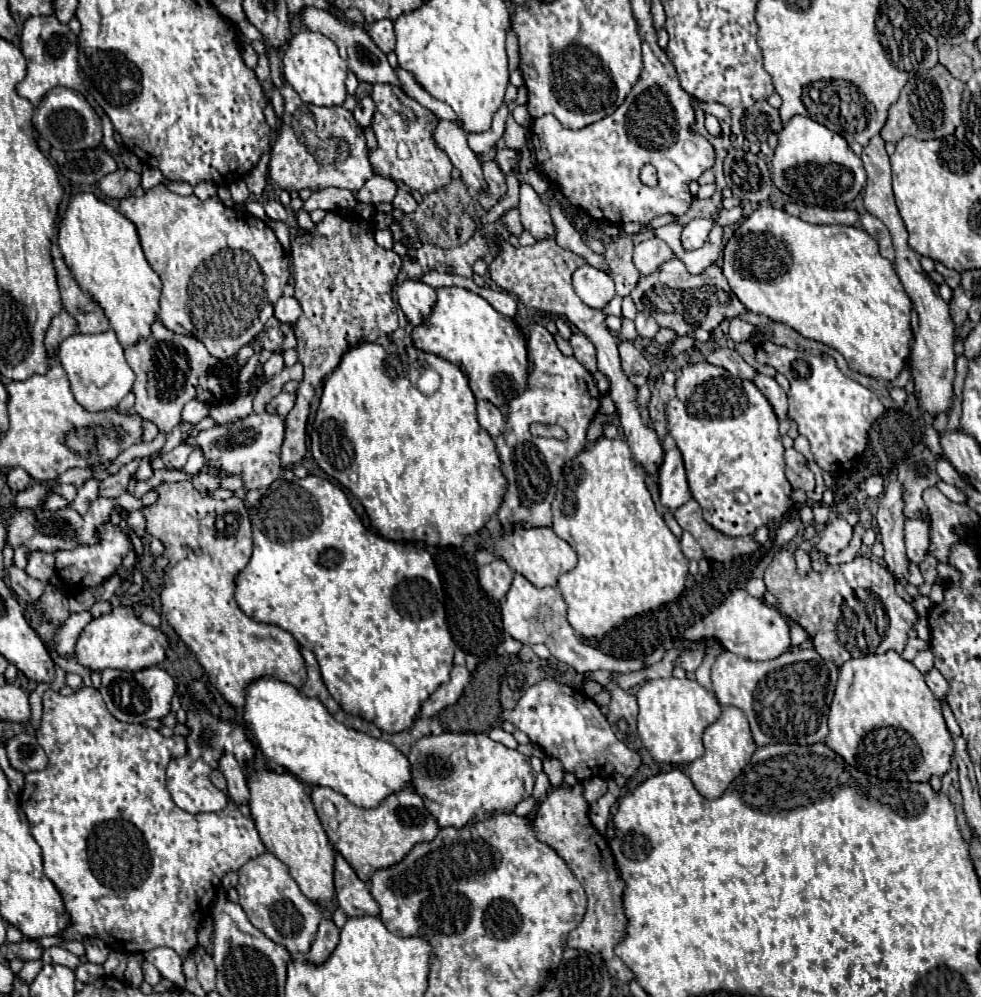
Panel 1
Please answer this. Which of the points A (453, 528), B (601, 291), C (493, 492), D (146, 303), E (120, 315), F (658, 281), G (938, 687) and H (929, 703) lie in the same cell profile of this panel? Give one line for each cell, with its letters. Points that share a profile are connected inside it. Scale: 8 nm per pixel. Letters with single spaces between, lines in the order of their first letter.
A C
B
D E
F
G
H

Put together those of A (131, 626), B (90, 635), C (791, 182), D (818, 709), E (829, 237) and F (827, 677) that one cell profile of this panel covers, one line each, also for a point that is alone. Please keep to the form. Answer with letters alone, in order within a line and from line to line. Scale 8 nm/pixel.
A B
C
D F
E

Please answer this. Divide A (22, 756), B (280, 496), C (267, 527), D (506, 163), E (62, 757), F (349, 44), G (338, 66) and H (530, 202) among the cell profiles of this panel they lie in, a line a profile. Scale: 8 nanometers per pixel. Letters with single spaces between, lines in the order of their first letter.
A
B C
D
E
F
G
H

